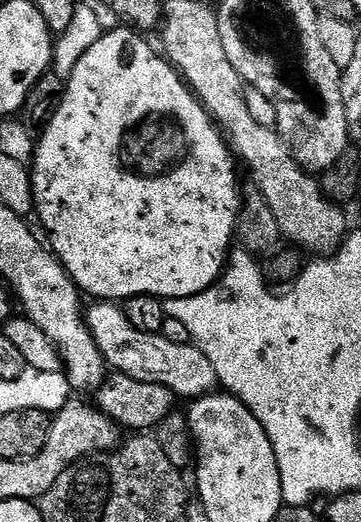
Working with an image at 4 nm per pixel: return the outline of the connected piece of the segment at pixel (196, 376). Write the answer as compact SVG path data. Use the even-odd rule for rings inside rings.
M109 301L91 303L88 309L86 306L85 320L103 360L122 376L169 387L169 391L173 391L179 399L205 397L216 388L213 363L209 363L209 359L195 344L181 346L169 342L160 334L137 331L127 321L127 316L118 304Z

